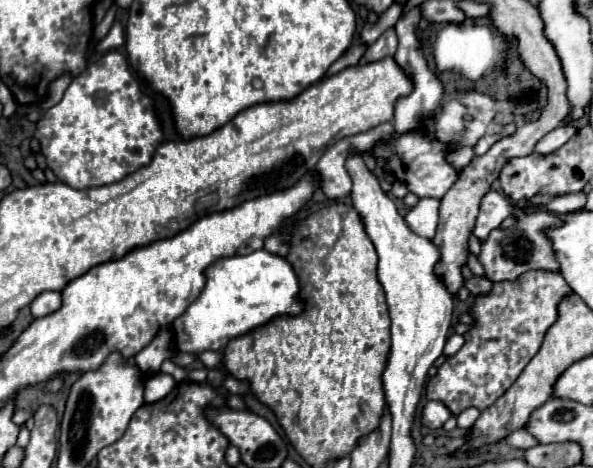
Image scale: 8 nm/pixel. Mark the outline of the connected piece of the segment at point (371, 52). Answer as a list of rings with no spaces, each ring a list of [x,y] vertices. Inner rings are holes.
[[[388,29],[376,43],[368,45],[364,57],[360,59],[360,65],[362,63],[368,63],[368,61],[378,61],[378,59],[384,59],[388,55],[394,55],[396,53],[396,47],[398,47],[398,37],[396,37],[396,29]]]

